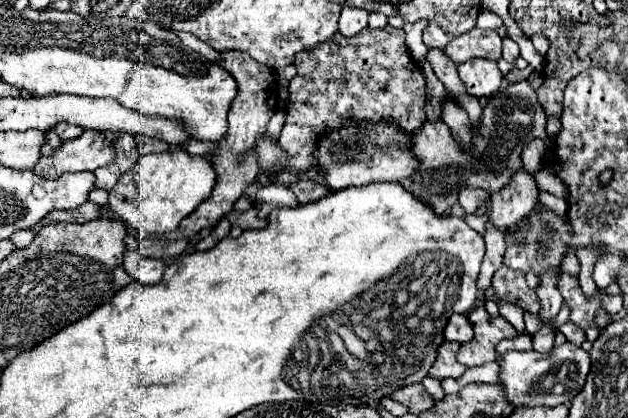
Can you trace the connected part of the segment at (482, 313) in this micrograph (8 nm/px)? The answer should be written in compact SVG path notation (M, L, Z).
M483 305L475 307L469 315L469 323L473 325L475 337L469 343L463 343L459 349L457 359L467 365L483 365L487 361L497 361L497 343L501 339L513 339L517 337L515 327L505 321L503 317L491 317Z

